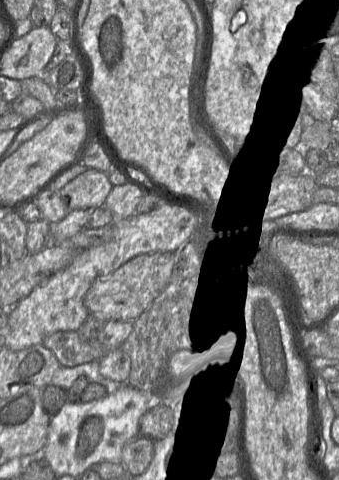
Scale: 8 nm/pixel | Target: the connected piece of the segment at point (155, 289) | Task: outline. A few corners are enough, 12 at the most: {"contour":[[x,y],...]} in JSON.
{"contour":[[174,252],[98,277],[89,314],[135,321],[173,282]]}

